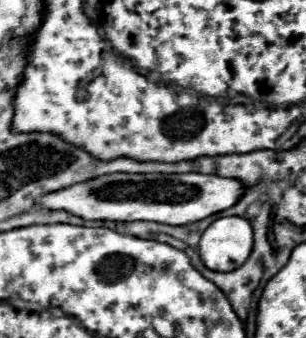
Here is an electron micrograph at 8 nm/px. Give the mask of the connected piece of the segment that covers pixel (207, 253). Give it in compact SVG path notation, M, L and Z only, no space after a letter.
M243 217L215 219L199 241L201 261L211 271L235 271L241 267L253 247L253 231Z

